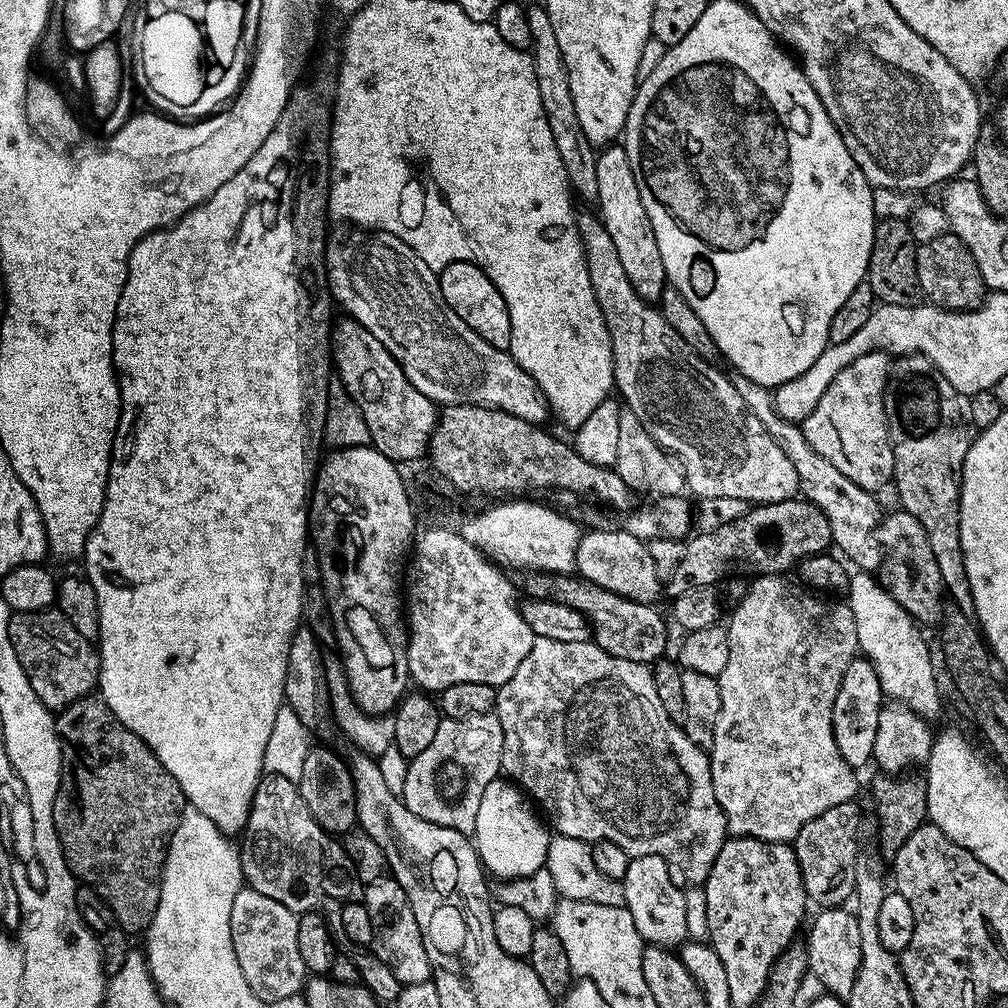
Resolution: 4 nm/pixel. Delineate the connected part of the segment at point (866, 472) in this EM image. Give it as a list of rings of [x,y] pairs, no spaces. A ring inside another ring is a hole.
[[[871,352],[862,354],[862,358],[854,358],[854,362],[830,382],[830,390],[822,394],[818,406],[814,406],[814,414],[810,414],[802,425],[806,442],[810,442],[826,462],[842,470],[850,482],[873,494],[879,493],[879,488],[887,484],[889,487],[894,476],[894,454],[884,409],[884,392],[888,388],[892,366],[887,352]]]

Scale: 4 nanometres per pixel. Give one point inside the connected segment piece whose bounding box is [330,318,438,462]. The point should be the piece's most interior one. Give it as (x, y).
(401, 420)

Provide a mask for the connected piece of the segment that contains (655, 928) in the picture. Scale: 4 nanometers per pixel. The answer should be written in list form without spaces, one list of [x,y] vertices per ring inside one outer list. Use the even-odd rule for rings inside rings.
[[[634,857],[628,861],[628,869],[622,881],[622,897],[624,907],[630,910],[630,918],[634,918],[634,926],[638,926],[638,934],[648,944],[657,944],[660,948],[675,949],[688,940],[686,930],[686,898],[685,889],[671,881],[671,870],[668,863],[660,857]]]

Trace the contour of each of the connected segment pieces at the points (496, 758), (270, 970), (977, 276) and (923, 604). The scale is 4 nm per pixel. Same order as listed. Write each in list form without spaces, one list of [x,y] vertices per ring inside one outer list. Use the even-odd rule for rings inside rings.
[[[495,711],[461,720],[441,719],[438,734],[422,754],[411,757],[402,799],[418,818],[465,834],[475,833],[478,806],[490,782],[501,775],[502,723]]]
[[[245,886],[238,898],[234,898],[234,907],[230,909],[230,938],[234,942],[234,955],[238,958],[238,966],[242,966],[246,986],[250,986],[262,1002],[278,1002],[282,998],[301,995],[306,983],[306,969],[302,954],[298,954],[297,913],[282,906],[282,902],[274,902],[274,898],[266,898],[266,894],[258,894],[258,890]]]
[[[939,236],[919,245],[916,249],[916,265],[918,282],[927,303],[946,308],[950,312],[969,312],[971,308],[979,308],[984,303],[986,289],[982,274],[978,270],[978,262],[974,262],[970,250],[966,250],[966,246],[957,236]]]
[[[895,510],[883,517],[874,533],[875,543],[880,543],[884,551],[884,565],[878,571],[878,579],[889,594],[906,610],[917,625],[939,625],[944,619],[946,593],[942,582],[942,573],[938,571],[938,562],[934,559],[934,550],[930,550],[930,538],[922,530],[922,522],[914,514]]]

